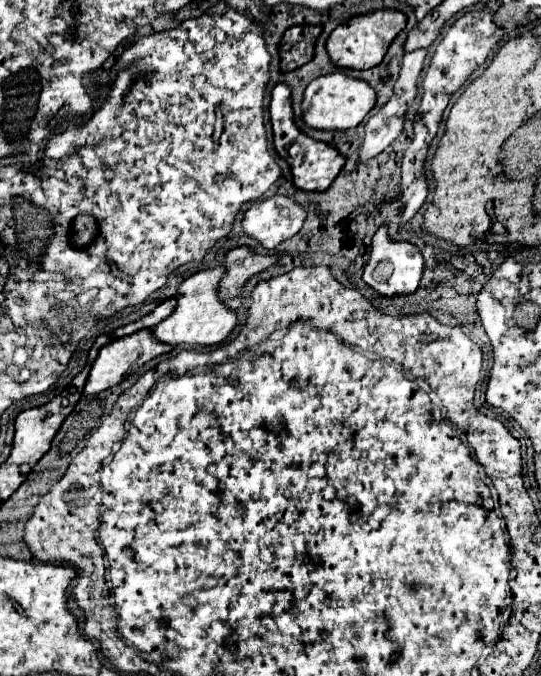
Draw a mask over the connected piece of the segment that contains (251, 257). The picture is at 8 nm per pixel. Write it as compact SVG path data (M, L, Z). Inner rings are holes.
M240 246L240 248L234 248L232 252L228 252L226 256L226 274L220 282L220 290L218 290L218 296L226 302L226 306L230 306L232 310L240 308L242 304L242 288L244 284L260 274L262 270L270 268L272 264L278 262L282 254L276 254L276 256L262 256L262 254L254 254L248 246Z

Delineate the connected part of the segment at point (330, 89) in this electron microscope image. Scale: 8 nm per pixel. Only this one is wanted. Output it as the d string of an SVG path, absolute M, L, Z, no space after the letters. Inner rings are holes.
M344 72L326 74L326 76L320 76L314 82L310 82L304 92L304 102L302 102L304 120L308 126L318 128L318 130L356 128L366 118L366 114L374 108L376 98L378 98L376 90L366 80L346 76Z

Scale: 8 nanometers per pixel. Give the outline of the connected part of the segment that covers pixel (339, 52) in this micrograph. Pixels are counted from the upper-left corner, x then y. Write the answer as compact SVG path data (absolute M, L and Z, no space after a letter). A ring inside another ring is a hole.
M374 10L370 14L360 14L350 18L346 24L338 26L330 38L328 38L328 54L332 62L340 68L352 68L352 70L368 70L382 62L382 58L388 52L388 46L392 40L404 30L406 16L398 10Z

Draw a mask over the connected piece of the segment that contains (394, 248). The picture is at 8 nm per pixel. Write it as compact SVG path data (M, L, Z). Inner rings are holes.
M380 226L378 232L374 234L374 240L372 240L372 252L370 252L370 260L364 268L364 282L368 286L372 286L374 290L378 290L380 294L384 296L400 296L400 294L412 294L416 292L420 280L422 280L422 272L424 272L424 258L422 258L422 252L418 250L418 246L410 244L410 242L394 242L388 238L388 226ZM382 260L390 260L394 270L390 276L382 278L382 274L376 274L376 266L382 262Z

